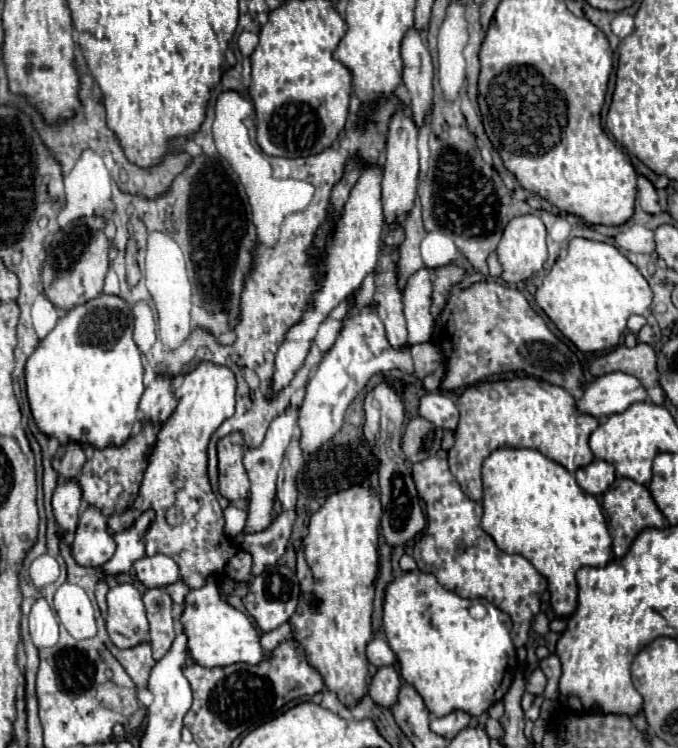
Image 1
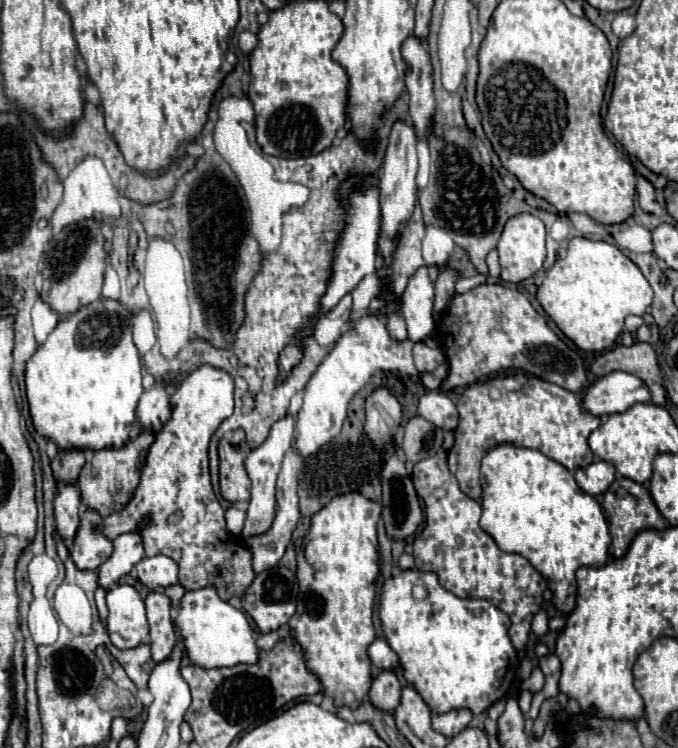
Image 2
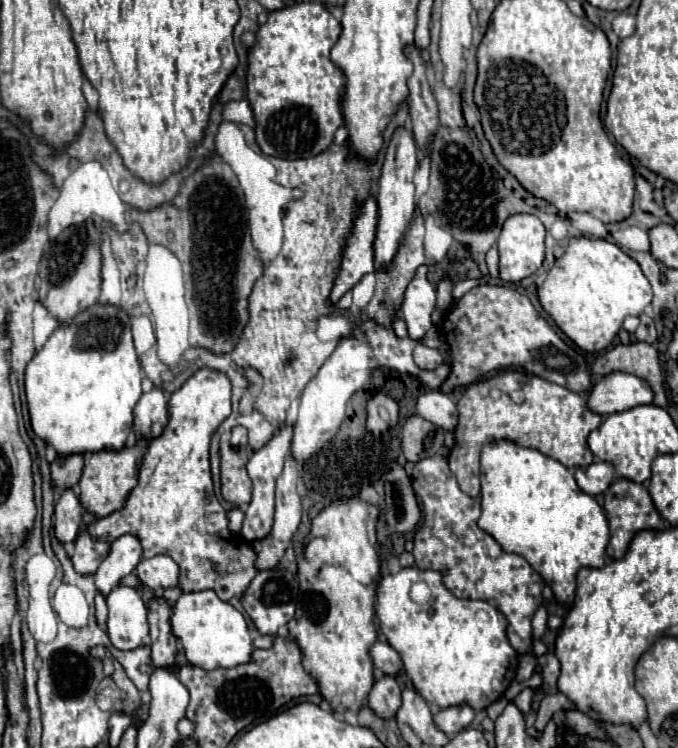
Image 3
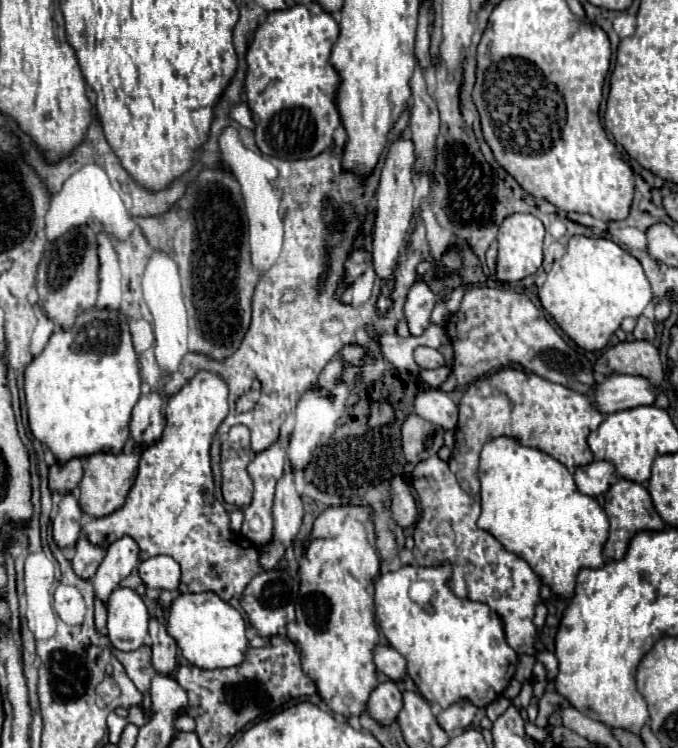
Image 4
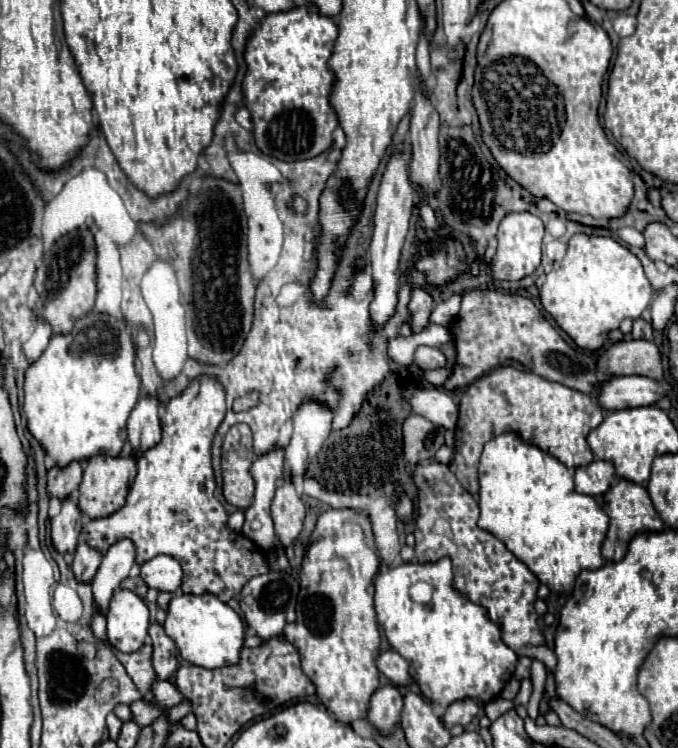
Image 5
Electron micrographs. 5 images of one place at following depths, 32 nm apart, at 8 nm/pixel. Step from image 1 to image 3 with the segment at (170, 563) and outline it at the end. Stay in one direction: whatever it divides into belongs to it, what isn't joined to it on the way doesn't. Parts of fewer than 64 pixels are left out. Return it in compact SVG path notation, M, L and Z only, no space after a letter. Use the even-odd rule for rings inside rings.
M170 556L144 558L136 566L136 576L150 590L164 590L178 584L178 564Z

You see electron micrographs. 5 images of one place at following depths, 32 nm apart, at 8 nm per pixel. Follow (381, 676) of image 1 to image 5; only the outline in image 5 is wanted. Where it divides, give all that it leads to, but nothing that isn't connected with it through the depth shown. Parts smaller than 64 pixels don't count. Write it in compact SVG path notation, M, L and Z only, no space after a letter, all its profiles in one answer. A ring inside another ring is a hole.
M394 684L380 686L370 698L368 720L382 732L392 732L394 724L400 720L402 712L402 694Z

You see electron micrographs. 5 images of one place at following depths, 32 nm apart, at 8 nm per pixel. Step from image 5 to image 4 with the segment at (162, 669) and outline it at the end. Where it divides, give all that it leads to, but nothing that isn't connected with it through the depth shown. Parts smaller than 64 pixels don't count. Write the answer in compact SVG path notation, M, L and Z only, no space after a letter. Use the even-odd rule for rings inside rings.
M166 610L162 614L162 618L152 616L150 618L150 638L152 638L152 664L158 672L170 674L176 670L176 652L178 652L178 644L176 640L168 634L166 628Z

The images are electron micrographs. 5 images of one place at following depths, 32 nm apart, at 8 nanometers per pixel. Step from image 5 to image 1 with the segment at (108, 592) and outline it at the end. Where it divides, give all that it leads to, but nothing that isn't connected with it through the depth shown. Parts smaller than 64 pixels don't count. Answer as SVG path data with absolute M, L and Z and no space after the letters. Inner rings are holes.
M150 508L150 510L140 512L140 516L132 522L130 528L114 534L114 540L116 540L118 548L116 548L116 554L104 564L106 574L118 576L122 572L128 572L136 560L146 556L146 552L144 552L144 534L150 528L152 520L154 520L154 512Z

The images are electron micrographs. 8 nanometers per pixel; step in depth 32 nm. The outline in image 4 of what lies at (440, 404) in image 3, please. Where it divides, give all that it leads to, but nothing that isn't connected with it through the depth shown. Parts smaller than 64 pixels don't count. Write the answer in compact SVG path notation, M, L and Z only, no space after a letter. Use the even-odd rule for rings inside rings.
M440 388L421 389L414 400L414 410L424 420L442 426L444 430L454 430L458 422L458 408L449 394Z

